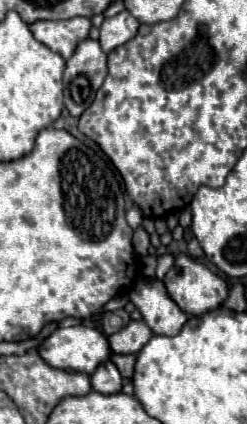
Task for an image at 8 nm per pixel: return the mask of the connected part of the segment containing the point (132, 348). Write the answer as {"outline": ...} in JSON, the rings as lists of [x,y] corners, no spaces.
{"outline":[[[131,320],[125,328],[121,328],[121,332],[109,336],[109,346],[115,354],[137,354],[151,338],[151,334],[153,332],[145,322]]]}

